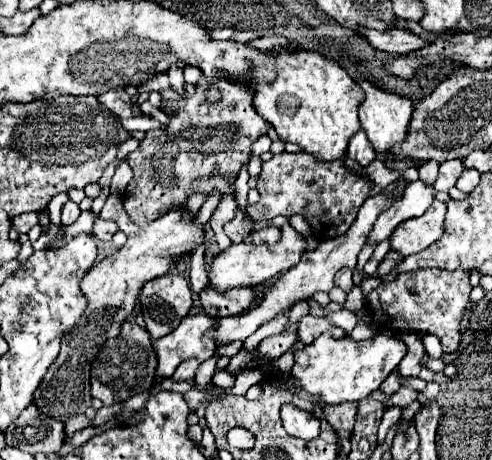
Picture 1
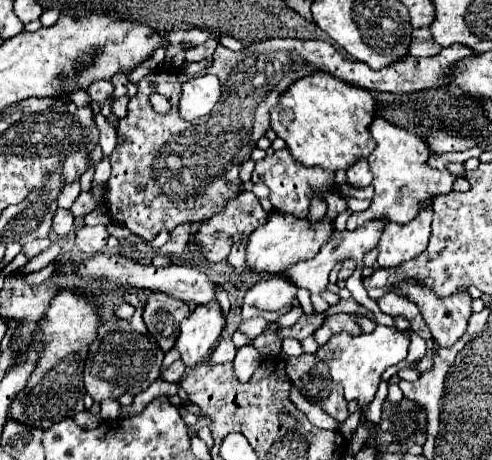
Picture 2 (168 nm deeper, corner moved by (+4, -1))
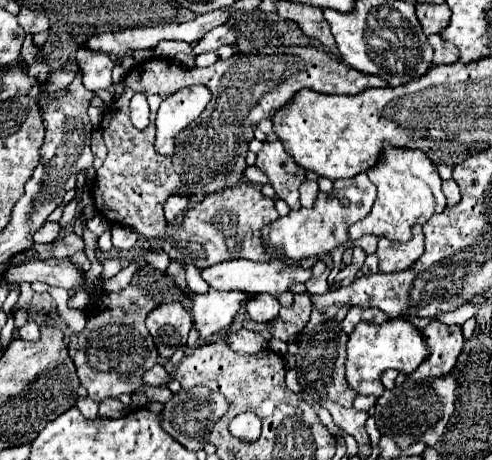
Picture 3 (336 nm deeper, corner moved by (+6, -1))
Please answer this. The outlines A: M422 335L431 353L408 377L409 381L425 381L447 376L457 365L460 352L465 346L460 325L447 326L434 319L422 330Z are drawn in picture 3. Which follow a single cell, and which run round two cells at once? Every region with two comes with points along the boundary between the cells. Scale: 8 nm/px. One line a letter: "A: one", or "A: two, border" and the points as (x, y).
A: one

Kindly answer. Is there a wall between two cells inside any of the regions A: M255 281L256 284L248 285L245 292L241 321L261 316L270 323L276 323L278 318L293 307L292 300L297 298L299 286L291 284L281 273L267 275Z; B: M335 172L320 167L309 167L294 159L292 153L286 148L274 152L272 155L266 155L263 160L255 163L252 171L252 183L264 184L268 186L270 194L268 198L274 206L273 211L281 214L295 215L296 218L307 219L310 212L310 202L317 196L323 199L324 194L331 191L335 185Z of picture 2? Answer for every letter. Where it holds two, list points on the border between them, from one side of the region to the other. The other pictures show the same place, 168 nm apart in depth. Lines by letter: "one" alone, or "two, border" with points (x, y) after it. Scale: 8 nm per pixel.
A: one
B: one

